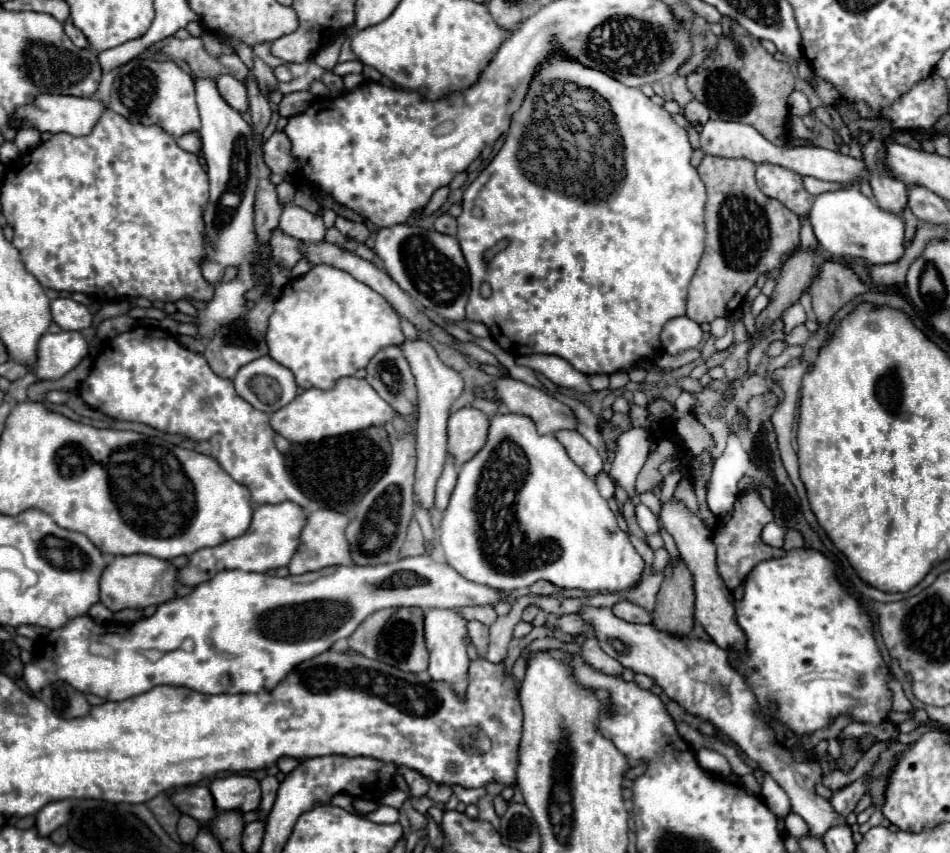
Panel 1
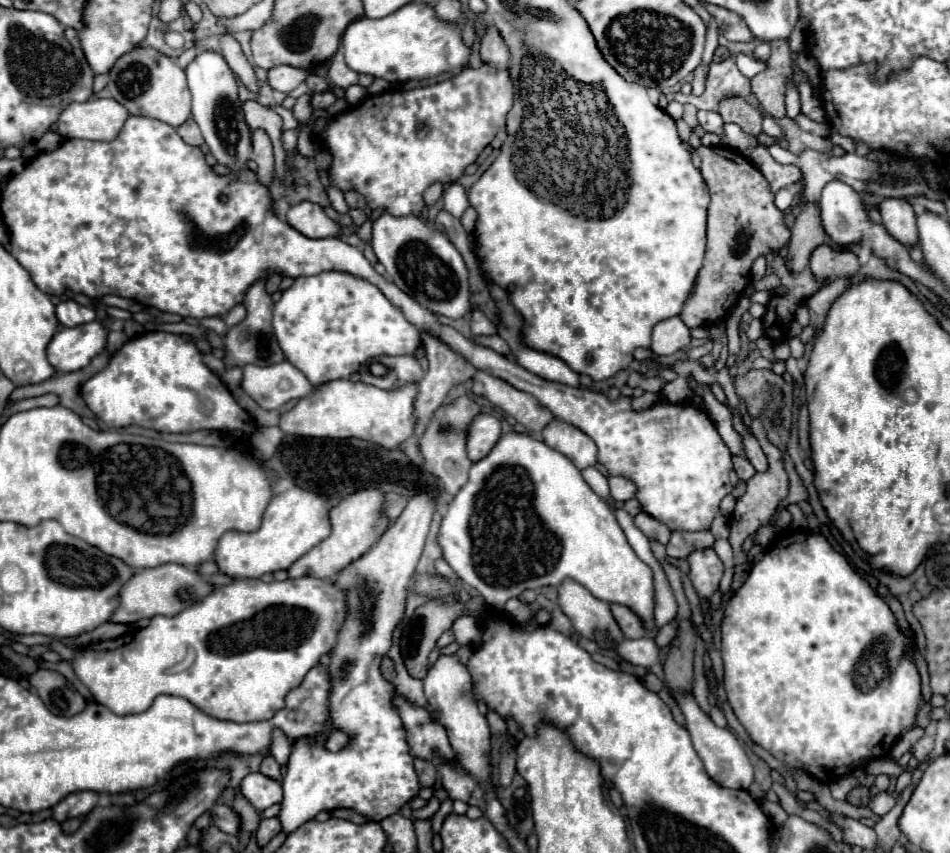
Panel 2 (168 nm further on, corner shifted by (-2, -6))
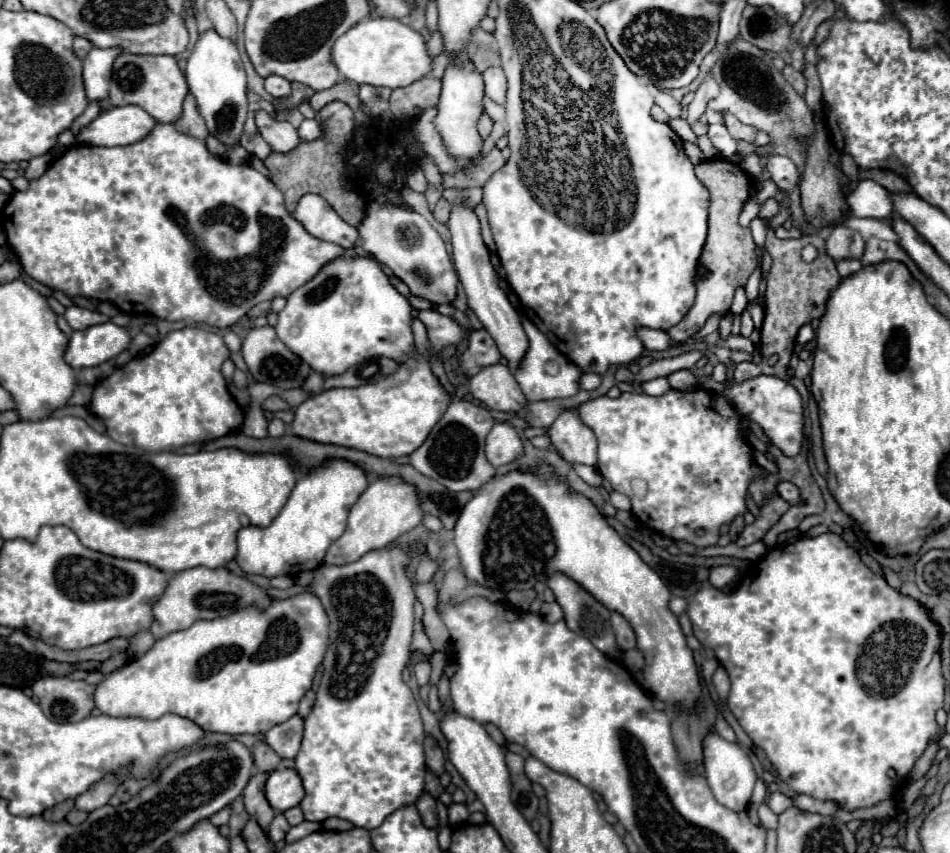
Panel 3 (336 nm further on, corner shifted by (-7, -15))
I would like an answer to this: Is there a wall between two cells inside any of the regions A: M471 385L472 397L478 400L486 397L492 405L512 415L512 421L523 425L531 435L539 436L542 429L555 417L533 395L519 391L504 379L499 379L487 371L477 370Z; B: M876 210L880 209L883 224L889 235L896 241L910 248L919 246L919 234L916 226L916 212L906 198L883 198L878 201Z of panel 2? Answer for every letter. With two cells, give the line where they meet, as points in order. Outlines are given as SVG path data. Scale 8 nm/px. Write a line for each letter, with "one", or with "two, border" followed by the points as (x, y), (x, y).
A: one
B: one

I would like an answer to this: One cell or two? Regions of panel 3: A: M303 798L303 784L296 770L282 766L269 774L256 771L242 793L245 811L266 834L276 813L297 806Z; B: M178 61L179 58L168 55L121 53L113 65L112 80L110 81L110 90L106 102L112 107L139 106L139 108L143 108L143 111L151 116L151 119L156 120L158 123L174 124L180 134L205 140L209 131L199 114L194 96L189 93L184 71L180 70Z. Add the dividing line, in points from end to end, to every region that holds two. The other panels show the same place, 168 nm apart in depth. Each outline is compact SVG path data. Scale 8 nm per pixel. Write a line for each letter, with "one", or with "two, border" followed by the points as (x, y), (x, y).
A: two, border (268, 774), (264, 782), (263, 794), (268, 804), (276, 812)
B: two, border (190, 93), (184, 99), (182, 114), (174, 124)

